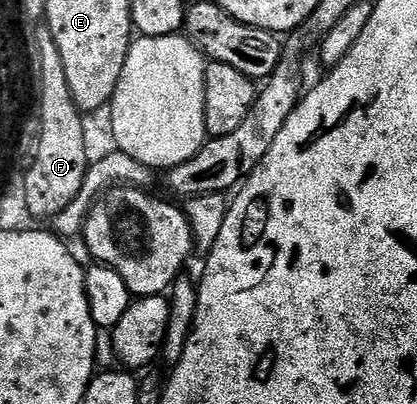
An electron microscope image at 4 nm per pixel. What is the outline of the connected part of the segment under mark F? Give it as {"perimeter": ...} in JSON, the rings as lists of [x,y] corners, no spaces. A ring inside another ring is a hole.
{"perimeter":[[[48,28],[38,30],[38,51],[35,54],[41,70],[45,74],[44,90],[44,136],[41,137],[41,149],[32,155],[33,166],[24,170],[26,201],[30,213],[35,219],[52,219],[64,211],[83,185],[85,170],[90,166],[84,150],[83,114],[71,99],[71,91],[67,87],[67,75],[63,75],[63,59],[59,59],[59,51],[53,42]]]}

